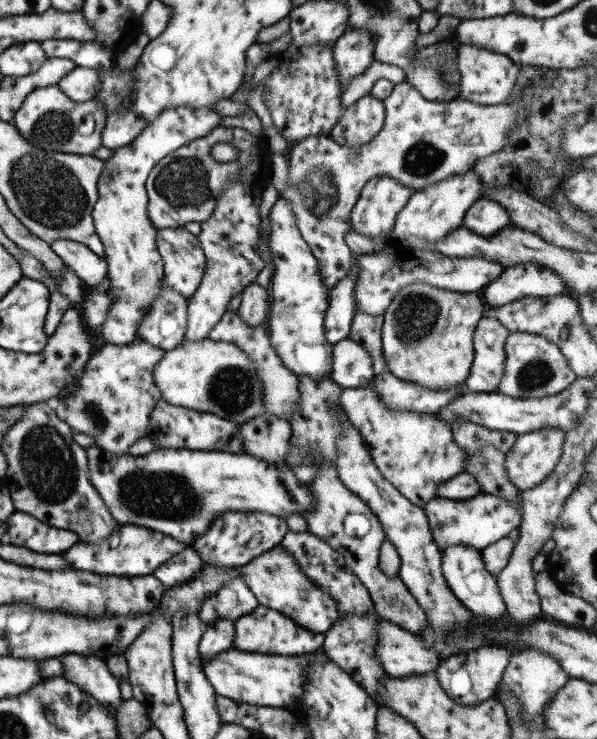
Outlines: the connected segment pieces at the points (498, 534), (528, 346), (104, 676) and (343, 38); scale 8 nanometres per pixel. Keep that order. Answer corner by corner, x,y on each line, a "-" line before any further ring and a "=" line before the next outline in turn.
480,493
469,499
450,500
434,497
424,506
430,532
441,550
454,545
464,545
479,551
508,537
522,522
522,502
514,503
490,493
=
528,332
511,333
506,340
505,354
505,372
497,388
498,394
515,398
545,398
566,390
578,378
560,348
544,336
=
64,654
58,657
64,667
62,675
92,695
98,705
108,707
110,715
117,722
118,708
124,700
120,694
120,682
106,666
106,660
80,654
=
350,27
334,42
332,53
340,83
362,74
374,60
374,37
368,29

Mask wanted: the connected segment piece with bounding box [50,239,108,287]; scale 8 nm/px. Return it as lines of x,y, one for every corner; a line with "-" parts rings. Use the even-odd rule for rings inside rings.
58,239
50,243
51,249
72,269
87,287
96,286
108,277
107,262
85,244

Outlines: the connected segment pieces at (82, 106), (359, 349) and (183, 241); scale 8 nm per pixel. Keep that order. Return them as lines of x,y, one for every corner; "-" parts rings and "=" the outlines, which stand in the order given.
57,84
36,88
22,103
13,118
14,126
25,140
45,151
75,155
92,155
102,146
102,130
107,121
104,101
92,100
75,103
=
344,338
333,346
331,379
346,389
363,389
373,380
370,354
360,344
=
185,227
158,229
156,246
164,260
164,279
187,299
202,282
207,258
199,238

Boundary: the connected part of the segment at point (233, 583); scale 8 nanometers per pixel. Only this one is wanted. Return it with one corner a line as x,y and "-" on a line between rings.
232,577
222,585
218,593
202,601
198,616
205,628
218,620
234,622
243,615
252,613
258,605
258,599
246,586
243,577

